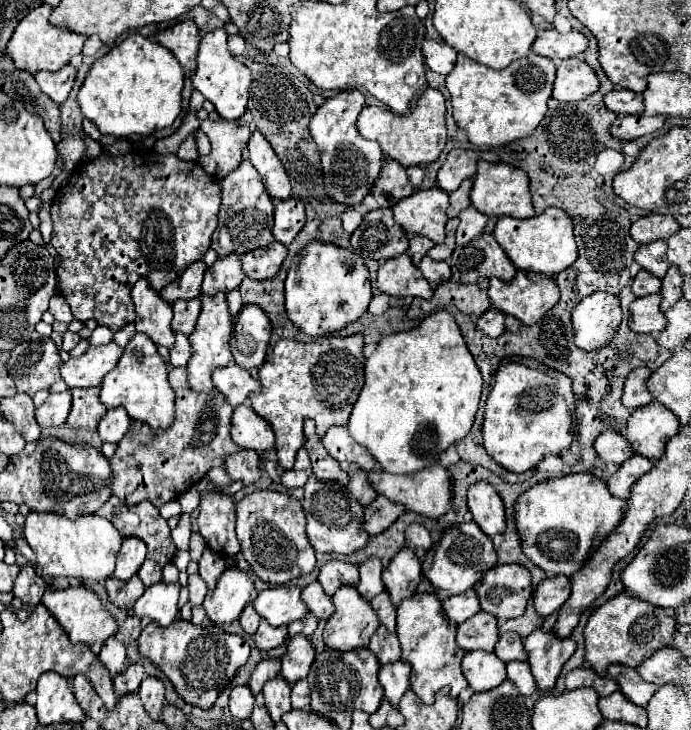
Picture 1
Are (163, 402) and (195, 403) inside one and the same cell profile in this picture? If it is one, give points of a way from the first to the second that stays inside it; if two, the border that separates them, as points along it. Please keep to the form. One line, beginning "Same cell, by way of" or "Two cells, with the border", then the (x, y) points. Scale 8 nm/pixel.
Two cells, with the border (130, 419), (146, 422), (152, 429), (167, 429), (174, 422), (176, 389), (172, 389), (171, 383), (168, 381), (170, 367)

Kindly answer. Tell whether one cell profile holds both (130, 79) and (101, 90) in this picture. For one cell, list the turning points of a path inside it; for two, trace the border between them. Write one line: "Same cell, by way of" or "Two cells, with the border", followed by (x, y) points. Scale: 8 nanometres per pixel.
Same cell, by way of (115, 85)

